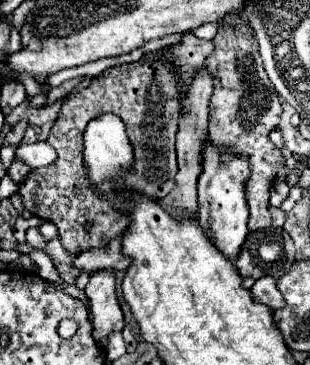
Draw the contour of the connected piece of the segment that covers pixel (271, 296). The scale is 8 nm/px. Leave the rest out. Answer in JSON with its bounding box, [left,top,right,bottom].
[252,276,284,310]

